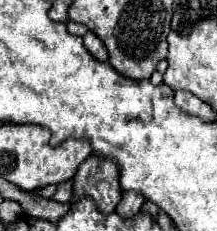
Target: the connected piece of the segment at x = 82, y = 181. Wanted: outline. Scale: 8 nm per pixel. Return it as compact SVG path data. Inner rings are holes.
M88 157L74 175L74 197L88 195L104 215L114 213L122 191L118 185L118 167L106 157Z

